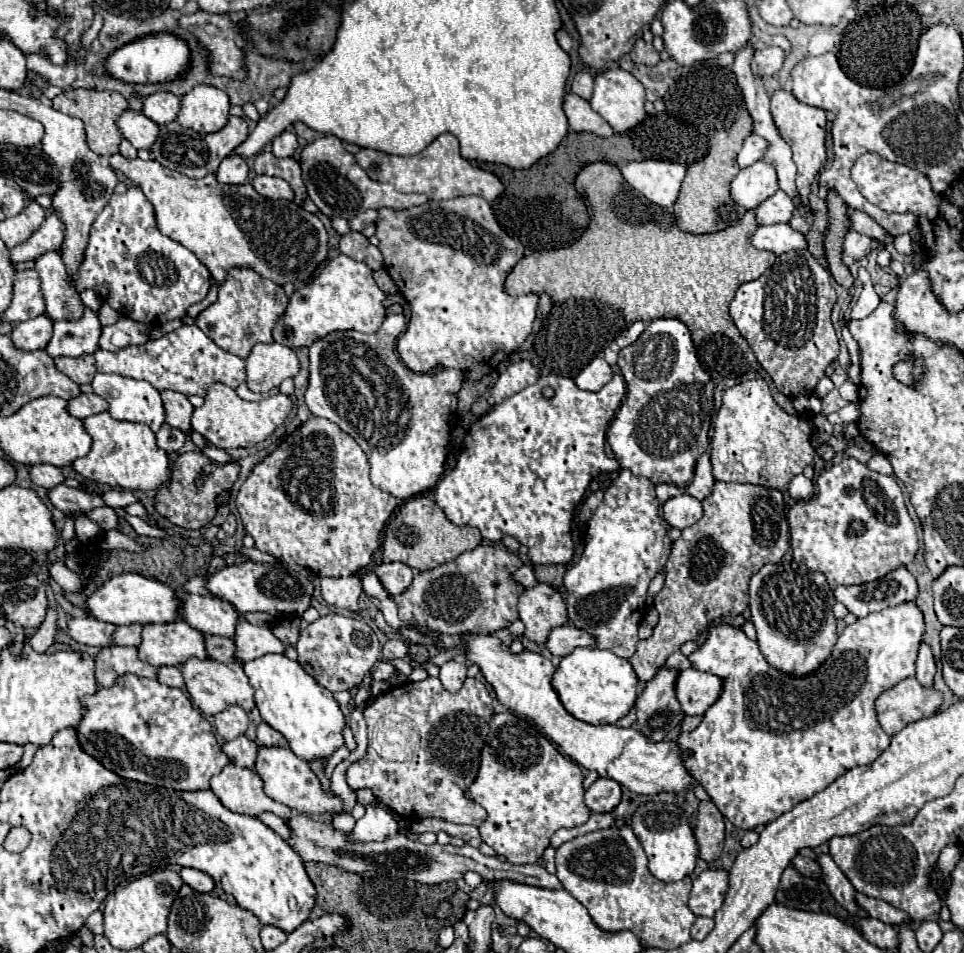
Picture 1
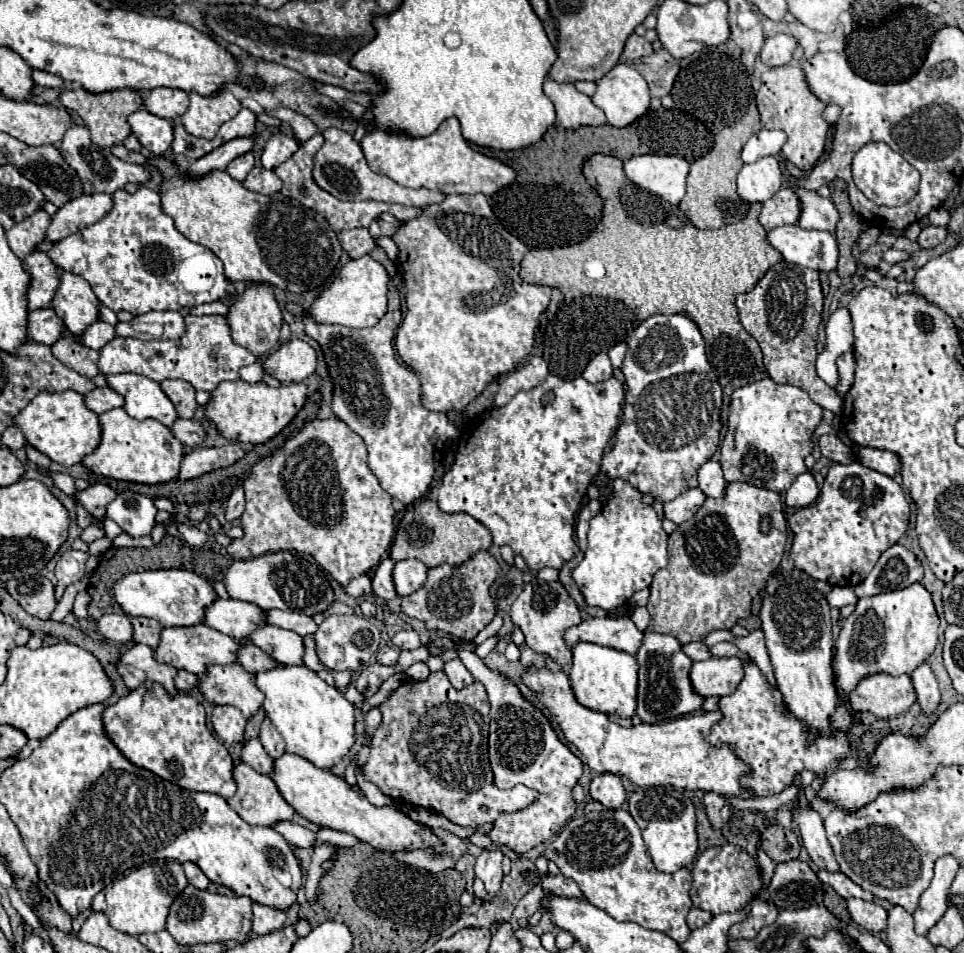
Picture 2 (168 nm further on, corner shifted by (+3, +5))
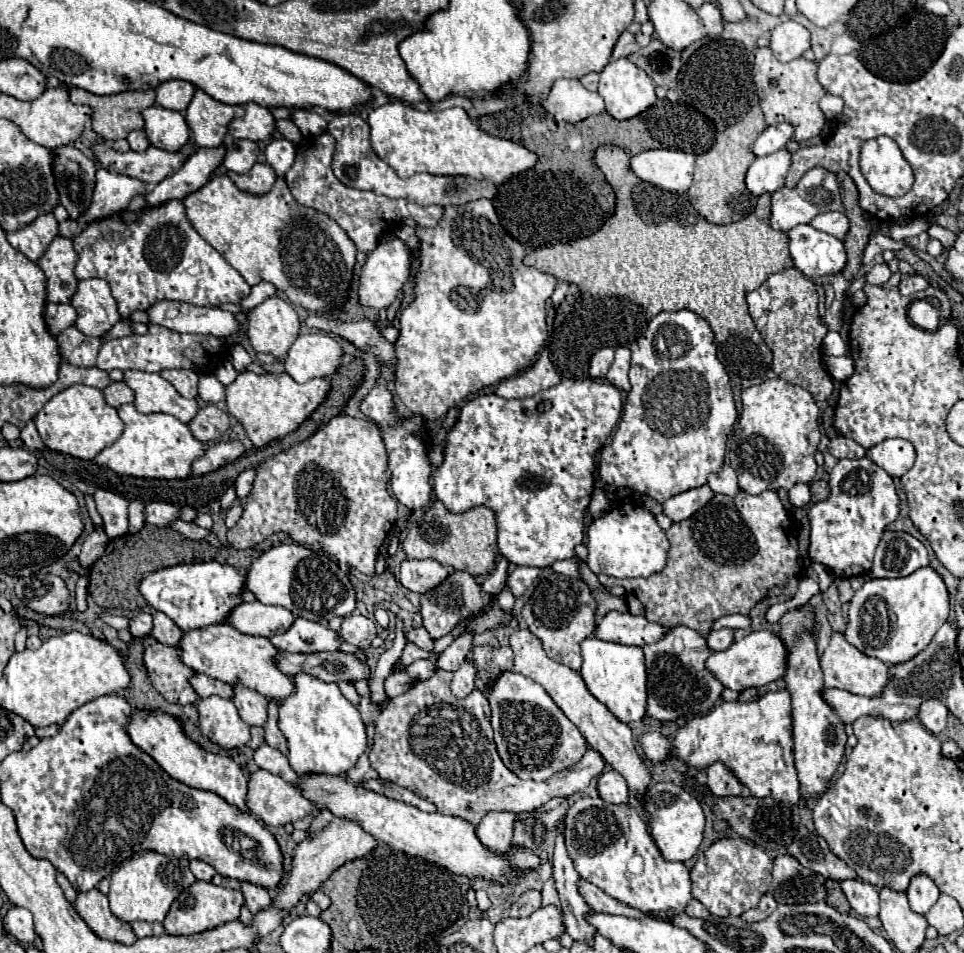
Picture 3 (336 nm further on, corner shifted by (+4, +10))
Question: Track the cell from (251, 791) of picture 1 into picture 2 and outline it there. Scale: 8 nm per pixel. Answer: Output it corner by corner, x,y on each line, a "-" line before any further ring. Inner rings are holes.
249,764
235,766
237,792
229,806
249,824
273,826
281,820
293,820
295,810
285,802
271,776
255,772

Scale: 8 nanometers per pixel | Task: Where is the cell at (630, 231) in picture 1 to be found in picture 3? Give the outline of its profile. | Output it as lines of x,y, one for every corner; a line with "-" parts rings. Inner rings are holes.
616,145
598,147
594,163
604,173
606,181
612,185
616,193
614,215
594,235
586,239
576,239
572,243
558,243
552,247
540,247
524,257
524,263
528,267
536,267
538,271
550,273
556,279
574,283
580,289
580,297
572,305
570,315
548,339
550,361
554,363
558,375
576,379
590,377
588,363
596,349
600,347
616,349
622,345
630,345
646,329
648,321
660,311
688,309
698,313
712,327
714,343
718,347
718,359
722,361
722,365
730,375
730,385
736,389
742,389
744,385
746,389
750,385
762,383
770,375
772,353
752,323
746,305
746,293
758,289
772,273
792,267
786,233
774,231
768,225
770,195
760,195
758,207
748,217
728,225
712,225
700,213
694,211
686,195
660,191
654,185
638,179
630,169
630,157
620,147

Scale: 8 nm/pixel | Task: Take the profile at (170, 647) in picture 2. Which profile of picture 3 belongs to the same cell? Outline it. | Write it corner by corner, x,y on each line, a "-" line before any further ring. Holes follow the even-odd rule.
226,623
206,625
200,629
190,629
182,633
182,643
178,643
180,659
194,671
208,677
220,679
224,683
244,683
248,689
262,693
268,699
284,699
294,693
294,685
288,675
280,673
274,665
278,649
266,637
244,635

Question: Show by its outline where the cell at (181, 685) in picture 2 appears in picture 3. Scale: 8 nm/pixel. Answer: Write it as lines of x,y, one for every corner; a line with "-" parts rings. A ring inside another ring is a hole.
194,673
190,677
190,685
194,687
194,691
198,693
200,699
210,697
210,695
218,695
218,697
224,697
224,699
232,697
232,687
230,685
226,685
218,679
212,679
208,675
202,675
202,673

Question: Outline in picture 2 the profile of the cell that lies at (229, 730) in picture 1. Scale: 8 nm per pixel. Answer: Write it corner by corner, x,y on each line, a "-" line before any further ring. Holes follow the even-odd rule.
215,706
211,714
211,726
217,734
217,738
223,744
237,744
243,742
243,732
245,732
247,720
235,706

